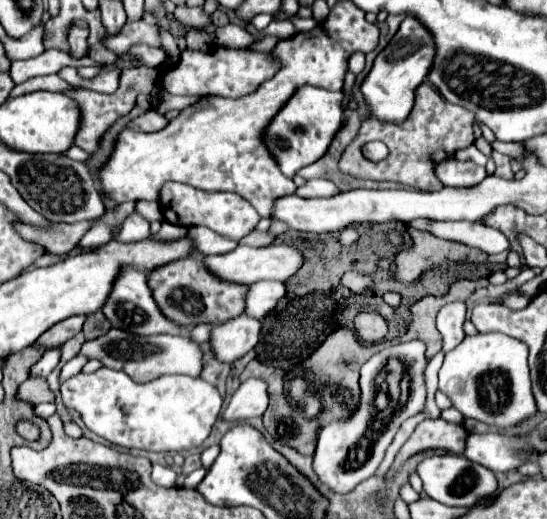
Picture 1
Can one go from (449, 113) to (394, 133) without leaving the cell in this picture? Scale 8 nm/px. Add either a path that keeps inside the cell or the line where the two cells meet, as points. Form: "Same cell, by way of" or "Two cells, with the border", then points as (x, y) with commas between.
Same cell, by way of (428, 143)

